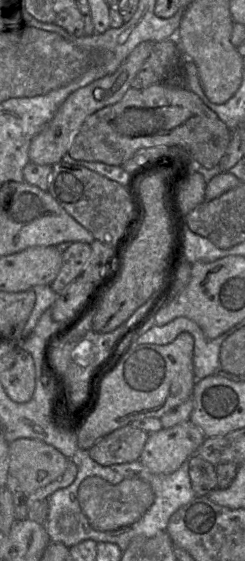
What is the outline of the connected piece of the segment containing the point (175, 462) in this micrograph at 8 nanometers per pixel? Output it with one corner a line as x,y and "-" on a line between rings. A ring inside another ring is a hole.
190,420
148,434
138,461
150,472
162,475
177,471
195,455
206,438

